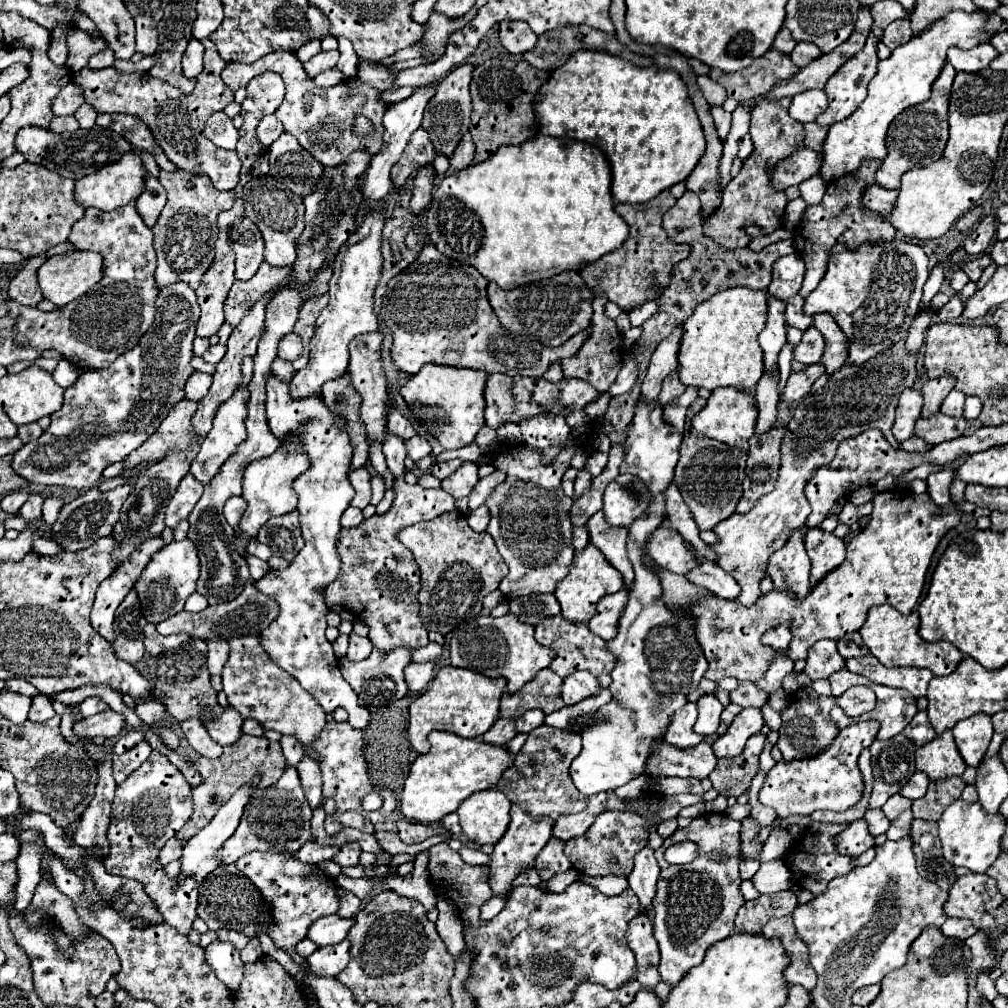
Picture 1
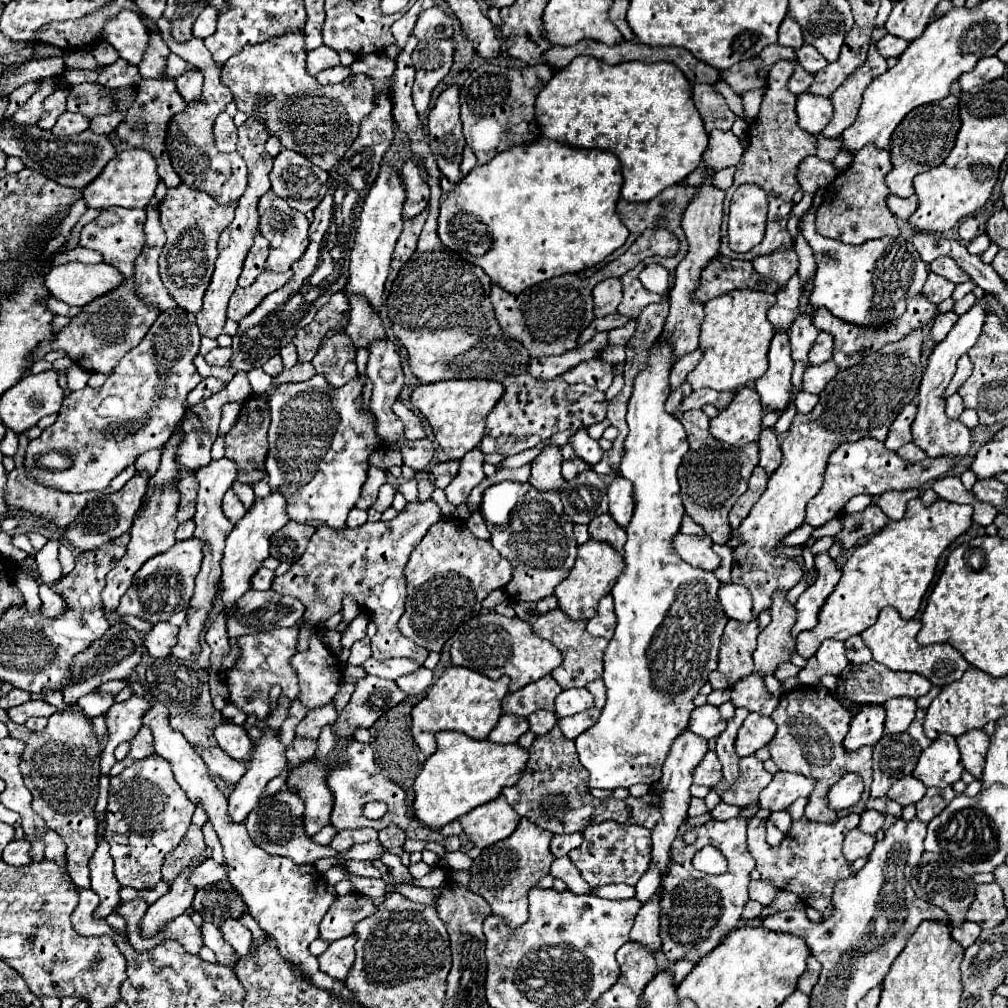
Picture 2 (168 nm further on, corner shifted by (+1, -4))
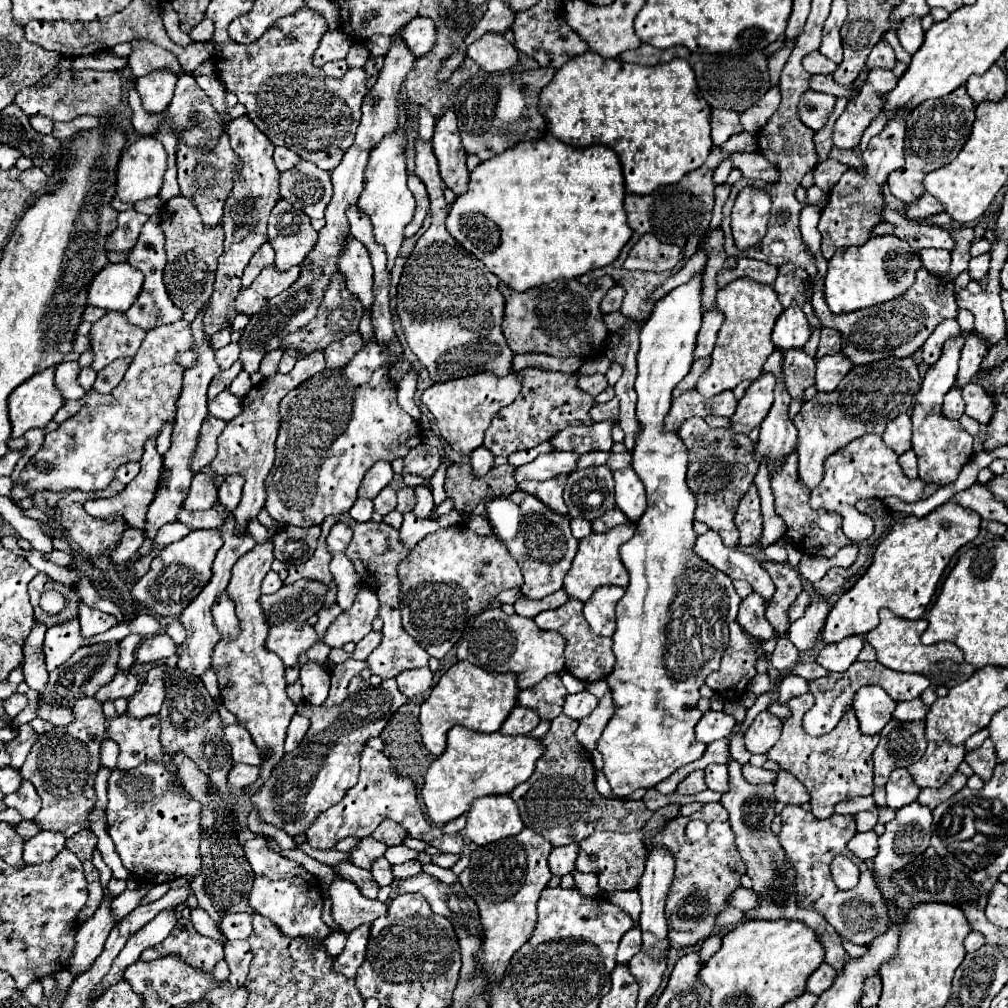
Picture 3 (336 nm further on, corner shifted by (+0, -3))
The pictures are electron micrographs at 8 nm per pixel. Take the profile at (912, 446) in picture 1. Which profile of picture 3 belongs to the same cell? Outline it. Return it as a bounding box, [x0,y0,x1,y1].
[898,450,918,476]

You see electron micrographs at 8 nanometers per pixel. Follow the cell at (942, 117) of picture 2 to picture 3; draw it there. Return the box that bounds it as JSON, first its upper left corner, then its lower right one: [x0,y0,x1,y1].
[888,86,974,204]

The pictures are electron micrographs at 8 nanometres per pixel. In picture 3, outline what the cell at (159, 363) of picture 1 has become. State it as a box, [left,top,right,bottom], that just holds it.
[12,320,192,500]

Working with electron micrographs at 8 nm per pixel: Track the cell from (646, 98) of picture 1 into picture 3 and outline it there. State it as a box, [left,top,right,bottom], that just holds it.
[540,52,710,194]

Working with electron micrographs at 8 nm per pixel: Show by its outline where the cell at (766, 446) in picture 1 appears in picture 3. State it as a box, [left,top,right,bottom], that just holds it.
[734,484,762,546]

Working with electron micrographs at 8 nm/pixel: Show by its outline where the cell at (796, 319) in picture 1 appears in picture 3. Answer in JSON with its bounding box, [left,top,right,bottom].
[784,350,816,398]

